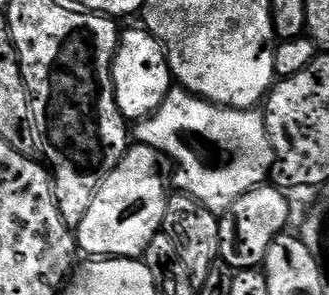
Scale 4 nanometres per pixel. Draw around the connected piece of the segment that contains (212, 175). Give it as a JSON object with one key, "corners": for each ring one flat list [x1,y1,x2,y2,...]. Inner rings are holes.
{"corners":[[172,89,165,97,165,101,157,108,152,115,138,120,133,127,135,135,140,144,151,147,158,151,160,156,172,159,177,166,183,170,183,179,188,183,190,194,194,195,200,203,203,203,210,211,219,213,231,207,237,197,241,197,249,189,262,187,268,182,267,174,273,171,276,166,275,150,271,144,271,138,267,132,267,120,264,112,259,109,240,109,238,107,222,107,218,103,211,103,207,99,201,99,197,95,192,95,190,91,182,89],[183,135,196,135,199,141,204,144,211,144,216,152,223,155,224,163,211,161,198,155,198,149,194,142,187,143]]}

